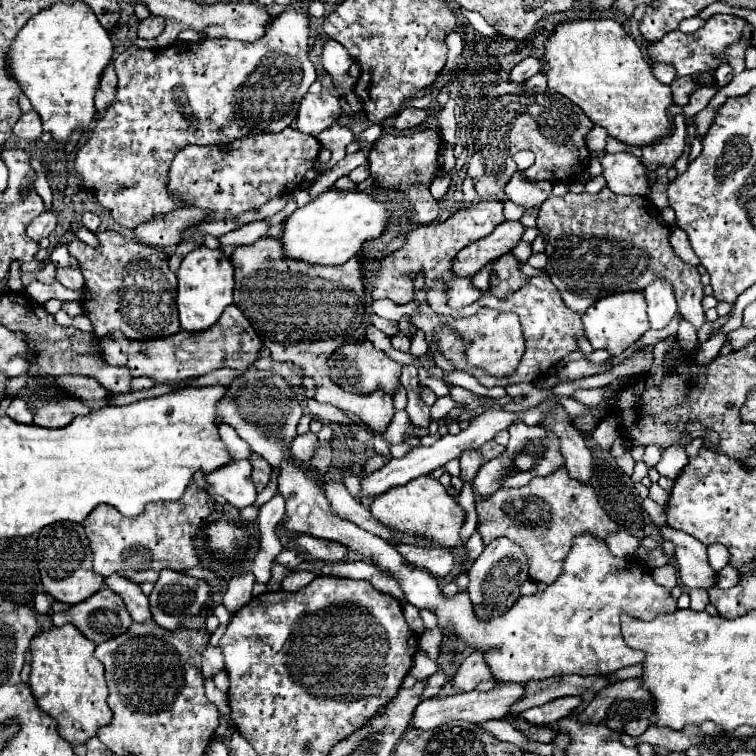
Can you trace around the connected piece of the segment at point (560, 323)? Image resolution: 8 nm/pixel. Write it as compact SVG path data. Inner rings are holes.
M544 273L540 277L532 277L530 283L526 287L522 287L522 291L518 291L516 295L516 301L510 301L510 297L506 301L498 301L494 295L486 293L484 297L480 297L474 305L470 304L470 307L466 309L460 309L460 311L452 311L447 307L448 297L446 297L446 291L448 291L448 285L446 281L438 279L432 289L428 289L428 295L426 295L426 301L431 308L438 314L452 317L468 317L472 313L476 313L476 309L480 307L492 307L492 309L502 309L502 311L514 311L518 317L520 317L520 323L522 329L524 329L524 339L526 339L526 353L518 365L518 369L514 371L514 375L508 375L506 379L494 379L490 375L480 375L478 381L484 385L484 387L494 387L494 385L508 385L508 383L518 383L518 381L534 381L542 375L546 375L546 371L550 371L552 365L556 365L560 359L564 359L568 353L576 351L578 349L578 335L584 331L582 327L582 317L574 311L570 311L558 289L552 285L550 277Z

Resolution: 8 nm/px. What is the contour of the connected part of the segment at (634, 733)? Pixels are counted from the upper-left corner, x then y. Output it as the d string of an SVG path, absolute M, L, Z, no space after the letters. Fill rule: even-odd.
M642 719L642 721L630 721L630 723L626 723L624 733L630 735L630 737L638 737L638 735L642 735L648 727L650 727L650 721L646 721L646 719Z

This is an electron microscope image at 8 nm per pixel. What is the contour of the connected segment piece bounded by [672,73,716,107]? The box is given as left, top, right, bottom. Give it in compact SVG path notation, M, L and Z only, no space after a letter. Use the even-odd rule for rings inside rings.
M698 75L698 79L674 79L672 83L672 99L674 99L674 105L688 105L690 101L690 95L702 87L702 85L716 85L716 79L714 75Z

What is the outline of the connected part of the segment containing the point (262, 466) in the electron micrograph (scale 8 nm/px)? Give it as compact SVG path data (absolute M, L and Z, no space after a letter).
M252 455L250 463L252 463L252 467L254 467L254 469L252 469L252 481L254 481L256 489L262 491L262 489L268 485L268 481L270 481L270 471L272 471L272 467L270 467L260 455Z

